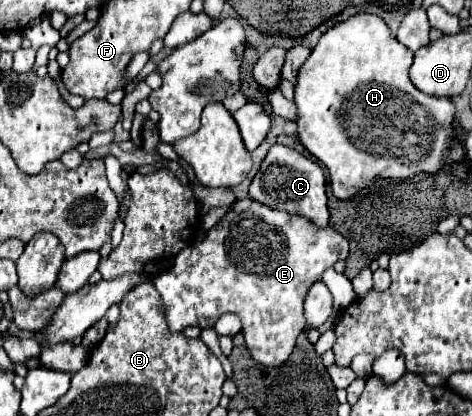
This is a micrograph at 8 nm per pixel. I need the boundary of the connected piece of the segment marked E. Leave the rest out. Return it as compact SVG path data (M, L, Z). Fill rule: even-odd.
M244 198L230 206L200 244L180 250L172 268L154 276L152 284L160 294L160 312L172 332L182 332L188 326L200 326L202 330L212 328L222 314L230 312L242 320L242 334L250 356L264 366L276 366L288 360L298 334L306 328L302 304L308 288L314 282L320 282L322 274L338 260L346 260L346 256L348 240L332 226L316 228L316 224L308 222L304 216L272 210L252 198Z

